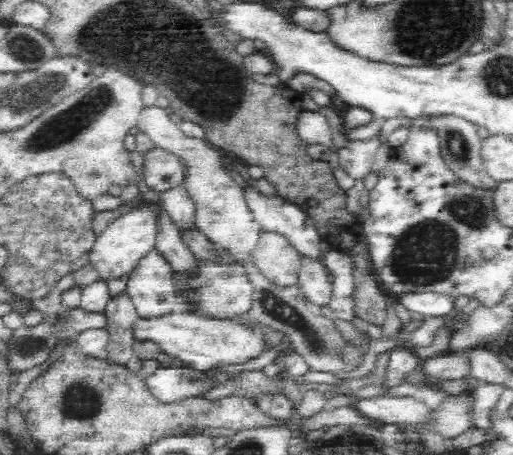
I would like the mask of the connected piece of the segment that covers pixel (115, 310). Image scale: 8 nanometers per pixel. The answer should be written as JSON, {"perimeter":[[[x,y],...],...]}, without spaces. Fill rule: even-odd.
{"perimeter":[[[126,292],[107,300],[105,309],[108,331],[108,357],[106,361],[125,366],[133,356],[131,326],[138,313],[131,296]]]}

